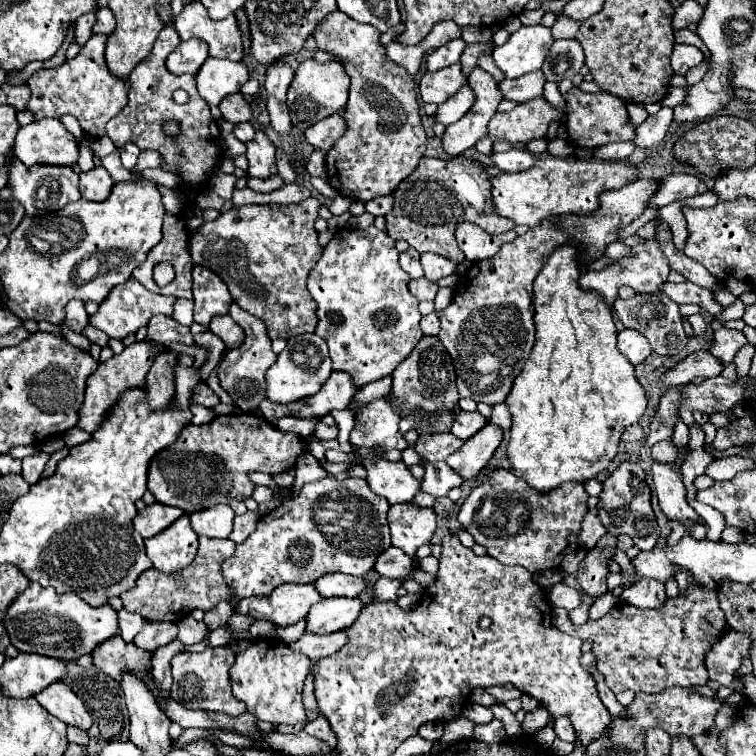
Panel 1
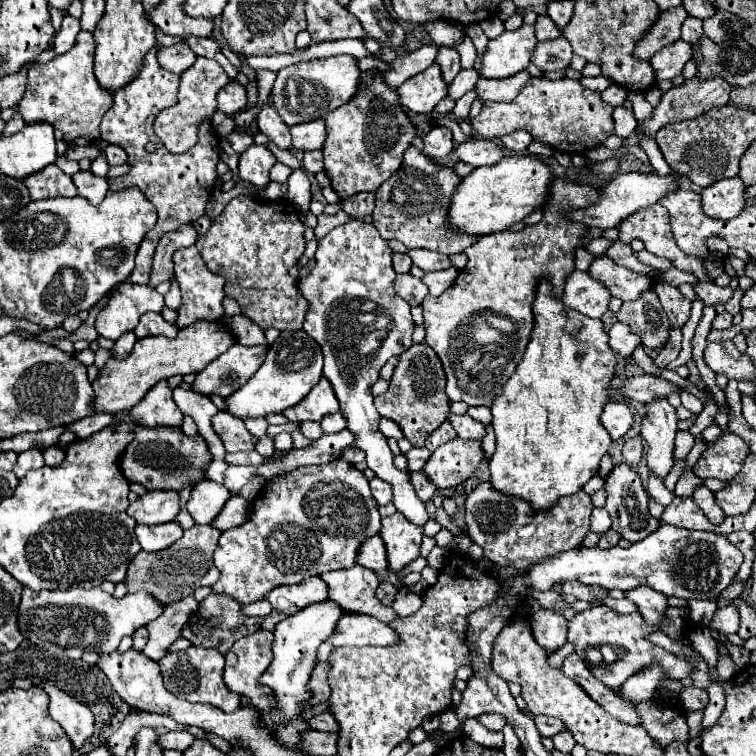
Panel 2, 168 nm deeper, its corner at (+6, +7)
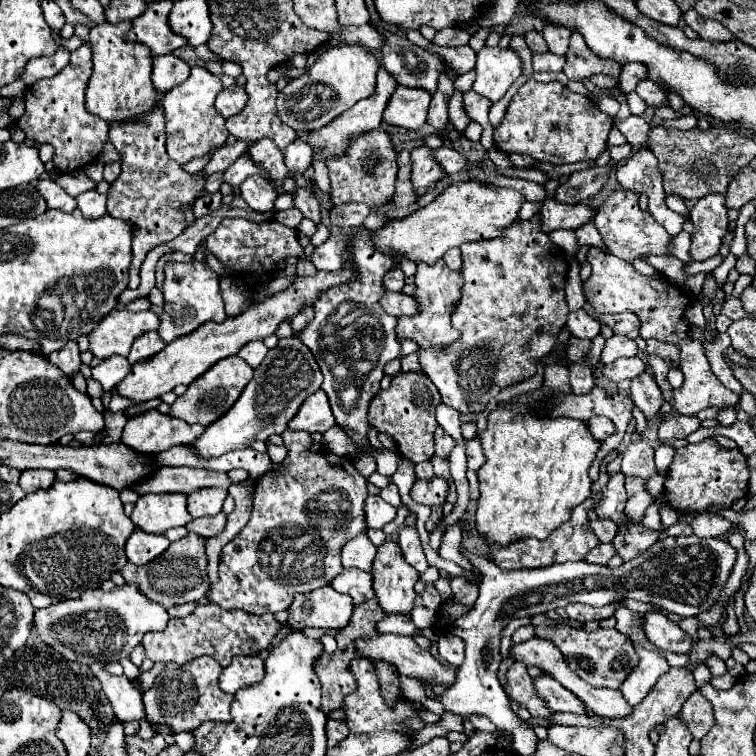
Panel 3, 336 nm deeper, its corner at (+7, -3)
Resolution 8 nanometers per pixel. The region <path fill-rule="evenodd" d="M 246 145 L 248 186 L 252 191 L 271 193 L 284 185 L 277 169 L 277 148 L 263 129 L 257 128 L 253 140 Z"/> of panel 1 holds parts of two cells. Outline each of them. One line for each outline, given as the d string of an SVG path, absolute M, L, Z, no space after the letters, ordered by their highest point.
M257 128L253 140L246 145L246 158L248 160L248 178L269 179L278 175L277 148L267 137L263 129Z
M279 174L270 177L269 179L248 178L247 180L247 187L250 187L252 191L259 193L271 193L276 191L276 189L280 189L280 187L282 187L285 183L284 179L282 179Z

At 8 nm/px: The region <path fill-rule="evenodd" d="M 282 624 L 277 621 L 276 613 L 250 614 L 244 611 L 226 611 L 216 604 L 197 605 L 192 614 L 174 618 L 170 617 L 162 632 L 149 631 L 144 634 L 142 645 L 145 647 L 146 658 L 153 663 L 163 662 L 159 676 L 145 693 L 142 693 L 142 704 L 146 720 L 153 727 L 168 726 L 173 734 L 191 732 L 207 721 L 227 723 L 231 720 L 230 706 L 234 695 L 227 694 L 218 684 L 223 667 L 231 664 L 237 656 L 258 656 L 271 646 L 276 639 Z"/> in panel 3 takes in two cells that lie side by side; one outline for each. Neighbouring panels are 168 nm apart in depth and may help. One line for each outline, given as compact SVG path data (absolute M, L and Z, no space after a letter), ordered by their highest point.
M216 604L197 605L192 614L174 618L170 617L162 632L149 631L144 634L142 645L146 658L153 663L185 664L199 656L209 656L221 667L231 664L237 656L258 656L271 646L282 624L277 621L276 613L250 614L244 611L226 611Z
M199 656L185 664L164 663L159 676L145 693L142 704L146 720L153 727L168 726L173 734L191 732L207 721L227 723L231 720L230 706L234 695L227 694L218 684L223 672L217 660L209 656Z

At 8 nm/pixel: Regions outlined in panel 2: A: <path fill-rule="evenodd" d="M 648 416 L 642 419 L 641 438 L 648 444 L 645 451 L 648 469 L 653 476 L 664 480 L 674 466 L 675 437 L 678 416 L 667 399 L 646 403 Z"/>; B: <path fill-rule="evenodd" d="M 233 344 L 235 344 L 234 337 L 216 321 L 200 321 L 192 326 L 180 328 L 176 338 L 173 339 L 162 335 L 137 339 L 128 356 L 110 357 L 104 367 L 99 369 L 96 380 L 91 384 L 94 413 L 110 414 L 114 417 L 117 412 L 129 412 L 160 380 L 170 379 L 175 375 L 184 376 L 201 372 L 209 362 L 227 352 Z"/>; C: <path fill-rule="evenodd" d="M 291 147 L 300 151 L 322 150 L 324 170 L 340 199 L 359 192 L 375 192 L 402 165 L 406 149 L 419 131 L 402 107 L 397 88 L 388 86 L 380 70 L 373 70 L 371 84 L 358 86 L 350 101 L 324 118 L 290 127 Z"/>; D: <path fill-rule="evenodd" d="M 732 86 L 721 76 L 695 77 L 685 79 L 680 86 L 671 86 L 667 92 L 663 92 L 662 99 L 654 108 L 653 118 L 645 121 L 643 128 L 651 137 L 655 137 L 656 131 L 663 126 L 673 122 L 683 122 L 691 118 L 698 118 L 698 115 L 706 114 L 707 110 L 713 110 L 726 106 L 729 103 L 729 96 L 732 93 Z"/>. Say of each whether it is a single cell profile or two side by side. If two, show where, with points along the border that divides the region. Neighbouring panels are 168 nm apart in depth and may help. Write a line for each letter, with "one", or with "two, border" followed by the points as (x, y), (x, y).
A: one
B: one
C: two, border (323, 118), (326, 134), (321, 148)
D: one

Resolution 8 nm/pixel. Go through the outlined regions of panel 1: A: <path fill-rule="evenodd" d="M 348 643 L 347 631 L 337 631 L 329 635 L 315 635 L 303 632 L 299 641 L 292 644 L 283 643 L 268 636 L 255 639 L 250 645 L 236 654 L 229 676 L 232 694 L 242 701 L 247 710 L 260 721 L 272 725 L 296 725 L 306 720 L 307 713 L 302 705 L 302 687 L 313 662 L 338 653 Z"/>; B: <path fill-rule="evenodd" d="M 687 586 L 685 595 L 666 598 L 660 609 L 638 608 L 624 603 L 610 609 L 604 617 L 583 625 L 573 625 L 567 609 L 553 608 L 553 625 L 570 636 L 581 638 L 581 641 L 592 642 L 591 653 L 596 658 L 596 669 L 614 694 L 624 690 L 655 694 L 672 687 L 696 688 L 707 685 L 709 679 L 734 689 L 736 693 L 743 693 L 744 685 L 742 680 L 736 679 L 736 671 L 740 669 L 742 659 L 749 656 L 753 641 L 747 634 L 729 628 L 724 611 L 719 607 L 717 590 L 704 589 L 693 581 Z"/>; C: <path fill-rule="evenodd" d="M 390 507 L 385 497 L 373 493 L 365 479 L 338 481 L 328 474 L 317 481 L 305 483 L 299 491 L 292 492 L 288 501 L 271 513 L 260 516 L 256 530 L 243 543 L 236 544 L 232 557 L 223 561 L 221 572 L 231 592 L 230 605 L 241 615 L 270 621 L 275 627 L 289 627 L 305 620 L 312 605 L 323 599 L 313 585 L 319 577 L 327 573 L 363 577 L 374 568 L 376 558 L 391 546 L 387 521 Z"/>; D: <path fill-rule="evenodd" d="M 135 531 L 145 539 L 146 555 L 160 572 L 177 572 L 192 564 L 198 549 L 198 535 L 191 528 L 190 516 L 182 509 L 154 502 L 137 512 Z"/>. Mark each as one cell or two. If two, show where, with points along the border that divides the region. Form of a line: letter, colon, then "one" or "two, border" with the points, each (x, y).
A: two, border (289, 644), (291, 648), (302, 652), (312, 662)
B: two, border (729, 628), (704, 654), (705, 669), (709, 678)
C: two, border (312, 584), (283, 583), (264, 595), (252, 595), (242, 598), (234, 607)
D: two, border (184, 514), (162, 531), (145, 539)

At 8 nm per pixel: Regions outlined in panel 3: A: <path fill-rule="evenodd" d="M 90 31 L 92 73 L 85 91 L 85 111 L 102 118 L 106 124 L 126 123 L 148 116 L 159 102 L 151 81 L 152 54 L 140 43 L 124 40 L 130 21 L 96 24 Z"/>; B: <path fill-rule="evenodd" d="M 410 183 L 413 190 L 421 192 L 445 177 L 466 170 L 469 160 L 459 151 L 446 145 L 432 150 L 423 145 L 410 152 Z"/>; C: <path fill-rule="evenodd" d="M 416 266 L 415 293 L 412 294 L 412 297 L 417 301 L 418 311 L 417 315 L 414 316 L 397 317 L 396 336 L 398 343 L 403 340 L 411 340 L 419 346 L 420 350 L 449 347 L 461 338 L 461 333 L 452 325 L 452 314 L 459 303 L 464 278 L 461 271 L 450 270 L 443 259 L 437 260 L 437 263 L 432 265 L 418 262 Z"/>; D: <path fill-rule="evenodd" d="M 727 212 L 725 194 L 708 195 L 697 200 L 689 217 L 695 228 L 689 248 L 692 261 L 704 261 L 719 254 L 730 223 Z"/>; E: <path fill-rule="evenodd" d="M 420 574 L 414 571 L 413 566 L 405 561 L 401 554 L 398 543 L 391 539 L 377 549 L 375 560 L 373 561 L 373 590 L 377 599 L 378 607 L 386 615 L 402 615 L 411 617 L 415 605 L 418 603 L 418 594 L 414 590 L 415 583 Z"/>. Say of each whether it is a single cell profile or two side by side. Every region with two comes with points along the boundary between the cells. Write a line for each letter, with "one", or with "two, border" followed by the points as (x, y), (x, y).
A: one
B: two, border (432, 150), (430, 153), (433, 159), (445, 174)
C: one
D: one
E: one

